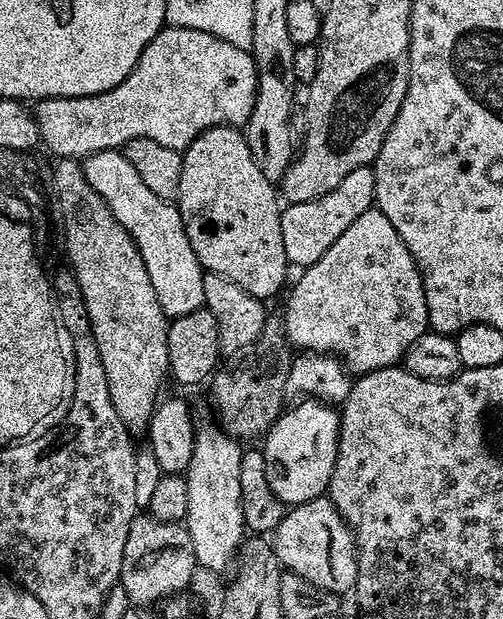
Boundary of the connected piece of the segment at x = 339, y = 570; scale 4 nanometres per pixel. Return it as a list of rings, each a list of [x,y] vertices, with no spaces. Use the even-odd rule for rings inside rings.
[[[327,495],[291,505],[285,511],[274,533],[274,551],[281,569],[306,578],[306,582],[314,582],[314,586],[322,590],[345,594],[355,589],[358,574],[356,540]]]

